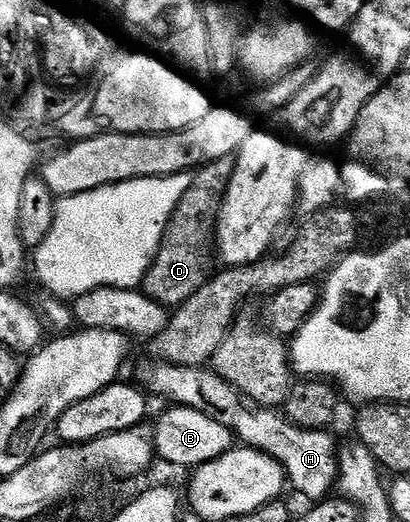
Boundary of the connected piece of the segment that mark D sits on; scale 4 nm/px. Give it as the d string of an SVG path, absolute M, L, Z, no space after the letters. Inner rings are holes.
M232 159L206 164L193 176L191 186L187 186L187 194L179 198L179 206L175 206L167 222L167 230L161 239L157 257L153 260L153 267L143 281L143 292L158 304L180 306L205 285L205 263L209 260L209 252L211 256L211 241L215 236L217 215L221 213L221 200L225 196L232 173Z

